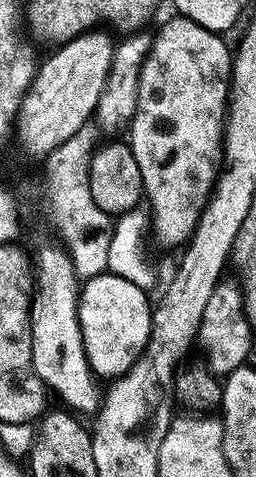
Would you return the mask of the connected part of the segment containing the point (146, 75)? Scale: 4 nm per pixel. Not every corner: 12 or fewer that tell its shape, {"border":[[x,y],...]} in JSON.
{"border":[[172,17],[127,141],[184,243],[223,162],[231,46]]}

